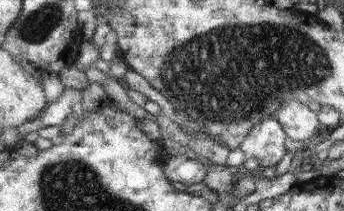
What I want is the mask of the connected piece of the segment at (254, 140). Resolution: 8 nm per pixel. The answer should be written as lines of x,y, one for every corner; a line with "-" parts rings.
273,117
253,128
243,147
248,157
260,161
259,169
276,166
288,154
285,147
287,136
285,127

